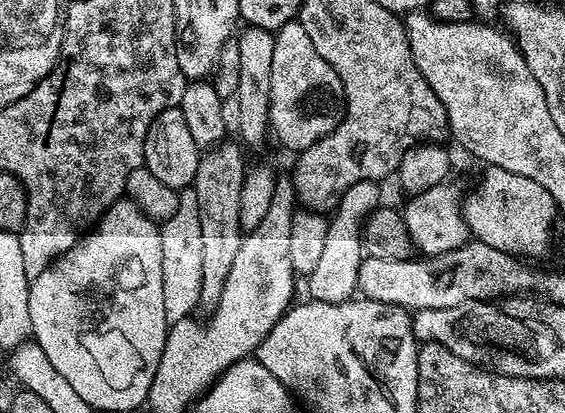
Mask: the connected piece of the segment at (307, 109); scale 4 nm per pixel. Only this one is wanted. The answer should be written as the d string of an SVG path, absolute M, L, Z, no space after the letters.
M299 21L282 25L275 37L274 59L270 64L270 131L286 150L299 153L339 125L342 111L338 104L344 86L336 70L314 49L314 41L310 41Z

